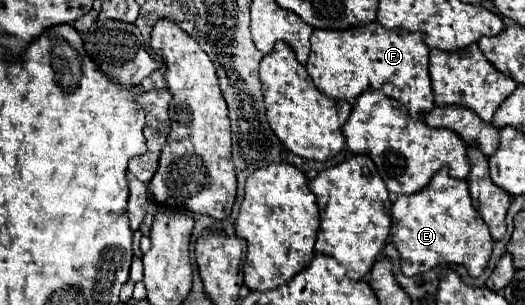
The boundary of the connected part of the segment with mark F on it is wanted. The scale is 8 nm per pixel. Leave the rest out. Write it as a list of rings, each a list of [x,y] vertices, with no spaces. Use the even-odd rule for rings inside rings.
[[[377,21],[359,25],[359,27],[347,27],[341,31],[315,29],[311,35],[311,53],[305,67],[309,69],[309,75],[313,77],[313,83],[317,85],[317,89],[333,99],[353,101],[361,93],[369,89],[377,89],[401,101],[409,109],[413,119],[423,119],[425,113],[429,113],[435,105],[431,79],[429,79],[429,47],[425,45],[421,33],[409,33],[405,29],[385,29]]]

